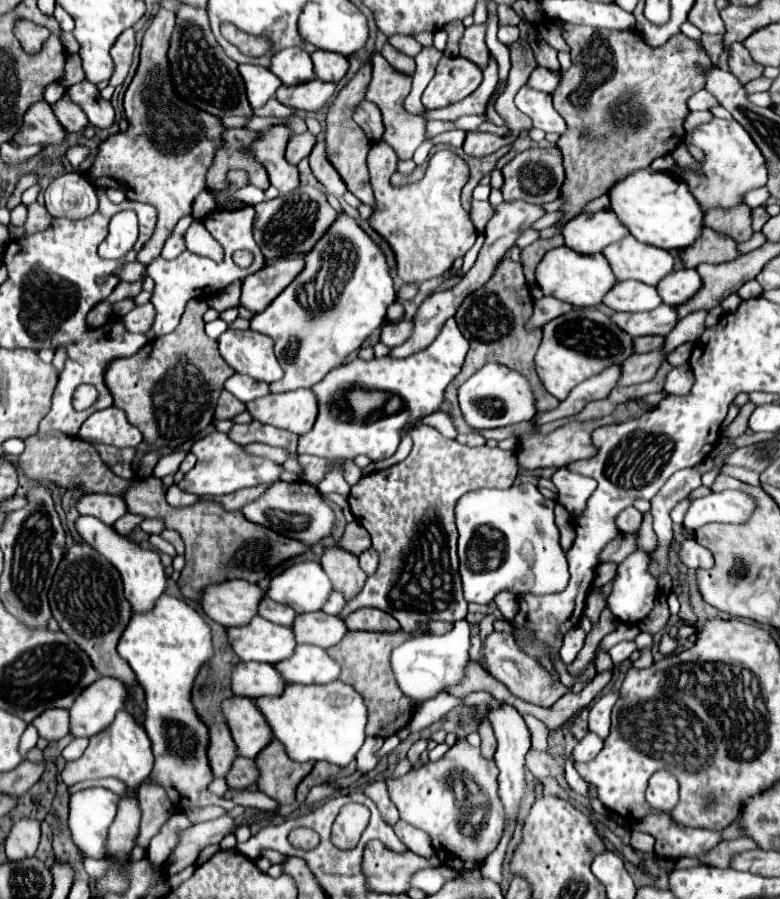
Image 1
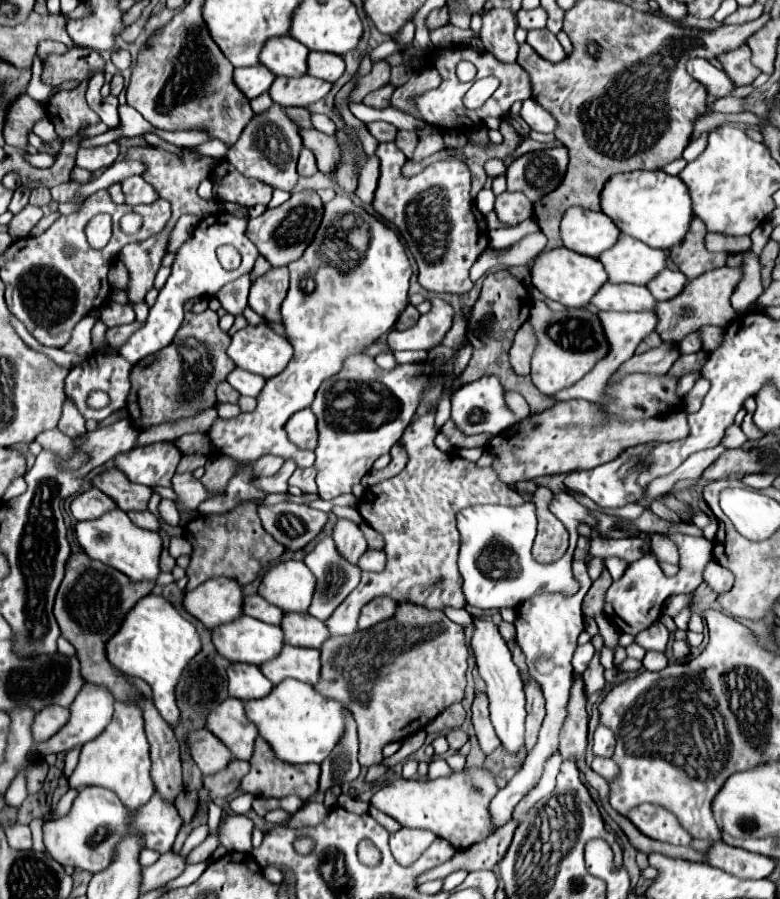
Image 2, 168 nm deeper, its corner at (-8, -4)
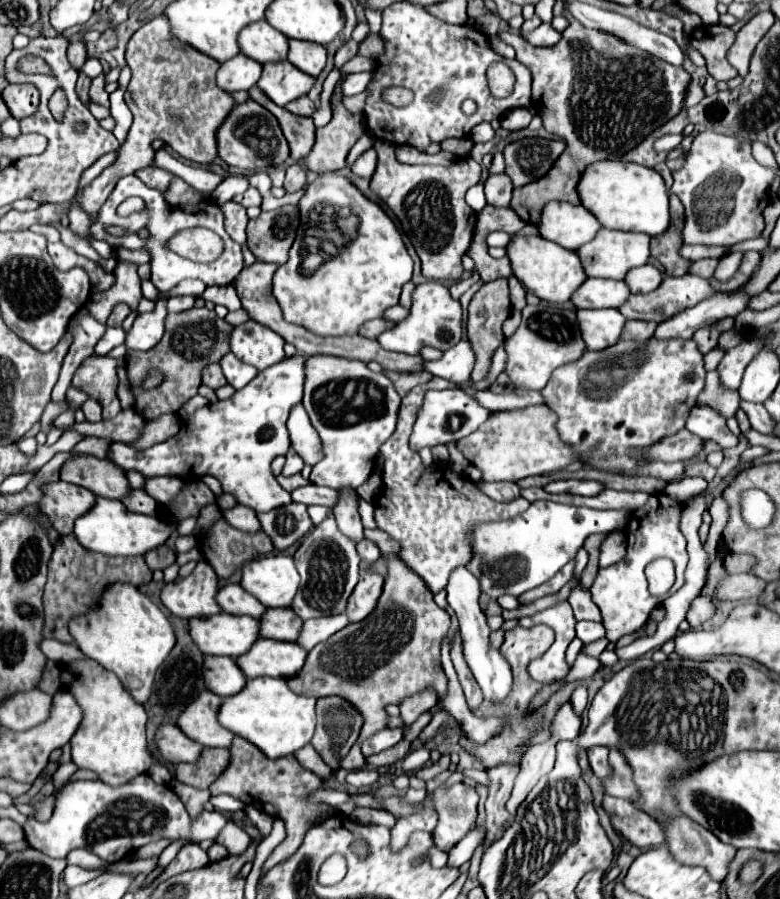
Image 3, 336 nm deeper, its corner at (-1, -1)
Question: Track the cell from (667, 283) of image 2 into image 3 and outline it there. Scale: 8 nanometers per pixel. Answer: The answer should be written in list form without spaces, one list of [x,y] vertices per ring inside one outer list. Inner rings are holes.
[[[645,264],[645,266],[637,266],[633,270],[629,270],[629,274],[625,276],[625,284],[629,286],[629,290],[633,294],[639,294],[639,292],[649,292],[649,290],[655,290],[663,280],[663,274],[651,266],[651,264]]]

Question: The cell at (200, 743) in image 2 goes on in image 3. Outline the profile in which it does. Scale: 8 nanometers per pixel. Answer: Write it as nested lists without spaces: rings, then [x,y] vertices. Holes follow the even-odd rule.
[[[161,724],[155,732],[155,750],[171,764],[179,764],[179,762],[195,762],[203,746],[187,738],[175,724]]]

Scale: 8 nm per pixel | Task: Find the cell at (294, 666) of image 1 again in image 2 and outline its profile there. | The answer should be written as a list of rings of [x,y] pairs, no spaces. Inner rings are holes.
[[[284,645],[282,653],[260,665],[260,671],[278,685],[286,677],[316,685],[320,681],[320,651],[318,649],[296,649],[292,645]]]

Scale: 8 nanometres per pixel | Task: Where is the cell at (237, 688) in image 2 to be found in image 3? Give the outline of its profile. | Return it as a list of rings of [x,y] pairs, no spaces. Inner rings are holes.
[[[205,656],[203,666],[203,682],[207,688],[211,688],[213,694],[227,698],[243,690],[247,678],[239,670],[233,658],[225,656]]]

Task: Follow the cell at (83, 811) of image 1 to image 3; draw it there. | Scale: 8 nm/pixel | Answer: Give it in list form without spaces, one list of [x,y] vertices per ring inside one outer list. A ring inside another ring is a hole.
[[[141,774],[125,786],[109,786],[101,780],[73,780],[67,782],[55,796],[55,810],[49,822],[37,822],[29,818],[23,826],[29,846],[41,850],[51,858],[65,858],[75,848],[85,848],[107,862],[123,860],[131,850],[139,850],[149,842],[161,838],[179,840],[191,838],[201,842],[205,838],[215,840],[227,818],[217,810],[203,810],[197,818],[191,818],[181,798],[171,786],[157,786],[149,774]]]

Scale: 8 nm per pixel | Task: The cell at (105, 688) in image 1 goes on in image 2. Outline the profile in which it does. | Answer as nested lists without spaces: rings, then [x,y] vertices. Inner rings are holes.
[[[86,683],[82,687],[82,691],[78,693],[78,697],[74,699],[74,703],[70,705],[70,721],[68,727],[64,725],[64,729],[60,729],[60,733],[56,733],[50,741],[38,743],[38,757],[44,757],[46,753],[60,753],[60,751],[70,751],[74,747],[82,747],[84,743],[96,739],[112,721],[112,713],[114,713],[114,697],[108,689],[104,689],[104,685],[92,685]]]

